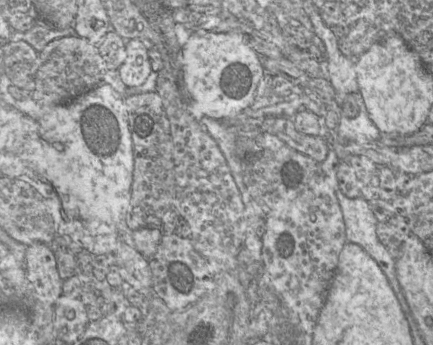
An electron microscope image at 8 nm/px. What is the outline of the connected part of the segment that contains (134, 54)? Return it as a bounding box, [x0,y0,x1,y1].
[118,39,151,87]

